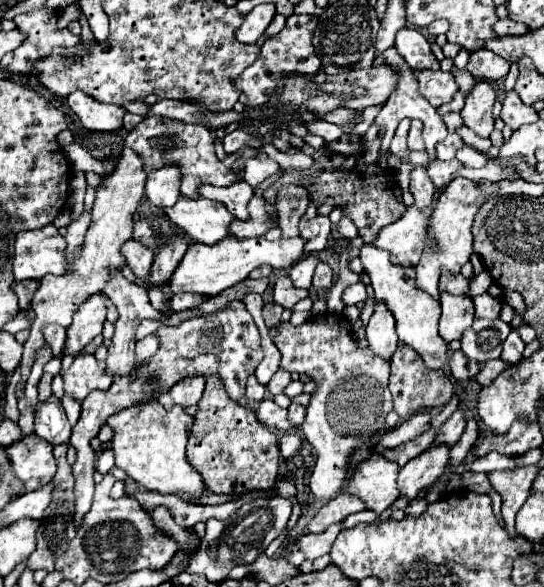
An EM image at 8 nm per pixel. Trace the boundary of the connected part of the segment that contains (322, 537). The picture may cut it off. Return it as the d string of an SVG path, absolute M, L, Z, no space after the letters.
M339 523L339 527L329 527L327 531L317 533L317 535L307 533L307 535L303 535L301 541L299 541L299 551L303 551L305 559L315 561L315 559L319 559L321 555L325 555L325 553L331 551L331 545L333 545L333 541L337 539L339 531L341 531L341 523Z

